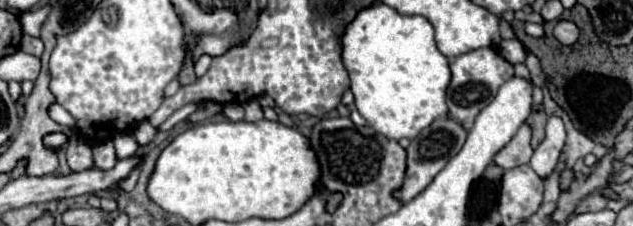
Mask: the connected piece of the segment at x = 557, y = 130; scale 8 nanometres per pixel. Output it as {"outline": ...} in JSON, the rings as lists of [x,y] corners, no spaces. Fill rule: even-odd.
{"outline":[[[551,116],[547,122],[547,136],[531,158],[531,168],[535,170],[535,174],[539,178],[547,180],[553,174],[559,154],[563,150],[563,144],[565,144],[565,126],[563,126],[561,118]]]}

